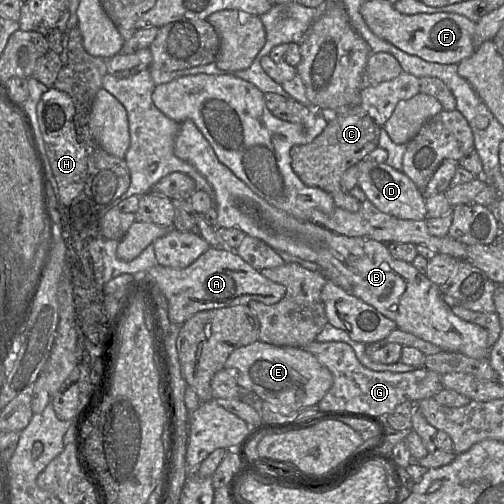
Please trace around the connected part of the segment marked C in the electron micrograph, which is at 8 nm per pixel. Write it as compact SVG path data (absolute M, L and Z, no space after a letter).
M360 105L328 115L328 124L319 136L309 144L296 145L291 149L291 166L306 186L328 192L336 207L349 212L357 212L361 207L361 202L349 192L343 191L341 179L347 169L366 159L369 153L378 147L382 128Z

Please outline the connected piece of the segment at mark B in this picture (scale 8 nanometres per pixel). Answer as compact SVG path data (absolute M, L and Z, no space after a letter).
M189 119L180 123L174 141L174 154L193 165L212 186L218 228L238 228L276 251L316 263L319 269L336 269L350 280L351 291L348 293L393 320L399 329L431 342L444 351L476 359L489 358L492 346L489 346L487 331L456 316L443 300L439 286L420 273L412 263L393 258L386 244L339 235L272 206L219 161L210 143Z

